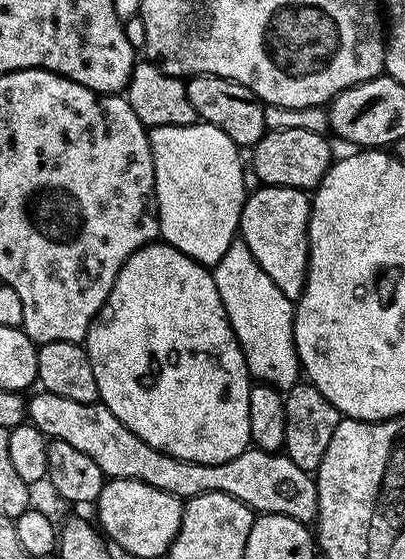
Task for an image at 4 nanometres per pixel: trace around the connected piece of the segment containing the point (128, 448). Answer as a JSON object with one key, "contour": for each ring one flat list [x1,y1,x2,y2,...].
{"contour":[[47,390,37,393,31,393,26,403,29,425,40,428,47,439,64,440,64,444,72,444,72,448,84,452,84,456,92,459,107,479,140,480,183,500,204,496,208,492,224,492,236,496,236,500,258,514,279,514,307,524,317,519,318,483,315,475,304,468,296,468,285,452,247,448,240,452,240,456,224,460,224,464,196,464,168,456,152,448,152,444,144,444,136,432,120,424,110,409,98,402,80,404]]}

